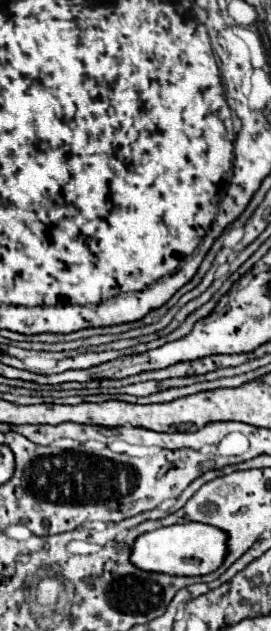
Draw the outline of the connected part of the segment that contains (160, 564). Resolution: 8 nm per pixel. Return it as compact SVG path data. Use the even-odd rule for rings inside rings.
M182 523L140 535L132 545L130 561L144 571L166 573L176 577L198 577L216 571L224 563L226 553L228 535L222 529L204 523Z

